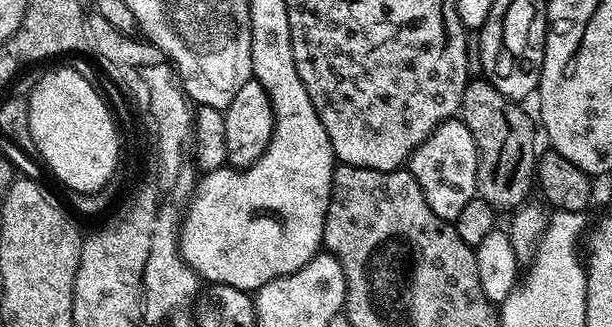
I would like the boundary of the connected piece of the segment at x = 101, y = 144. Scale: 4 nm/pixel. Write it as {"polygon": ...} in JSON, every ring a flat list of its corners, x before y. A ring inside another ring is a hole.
{"polygon":[[62,65,57,71,48,71,37,78,31,91,27,92,30,109,30,137,34,151,44,158,46,166,60,183,72,191,100,191,112,179,120,163,120,135,117,120,110,110,104,95,95,82,86,81,69,65]]}

